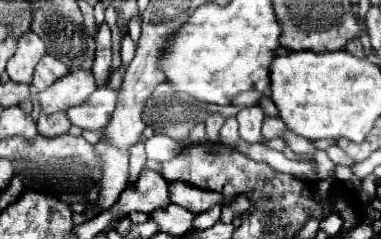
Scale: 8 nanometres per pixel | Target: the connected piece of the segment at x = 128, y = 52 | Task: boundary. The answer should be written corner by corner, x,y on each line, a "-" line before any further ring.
126,35
124,41
122,41
122,65
124,65
124,67
128,67
130,61
134,59
134,51
136,51
134,41
130,39
130,35

